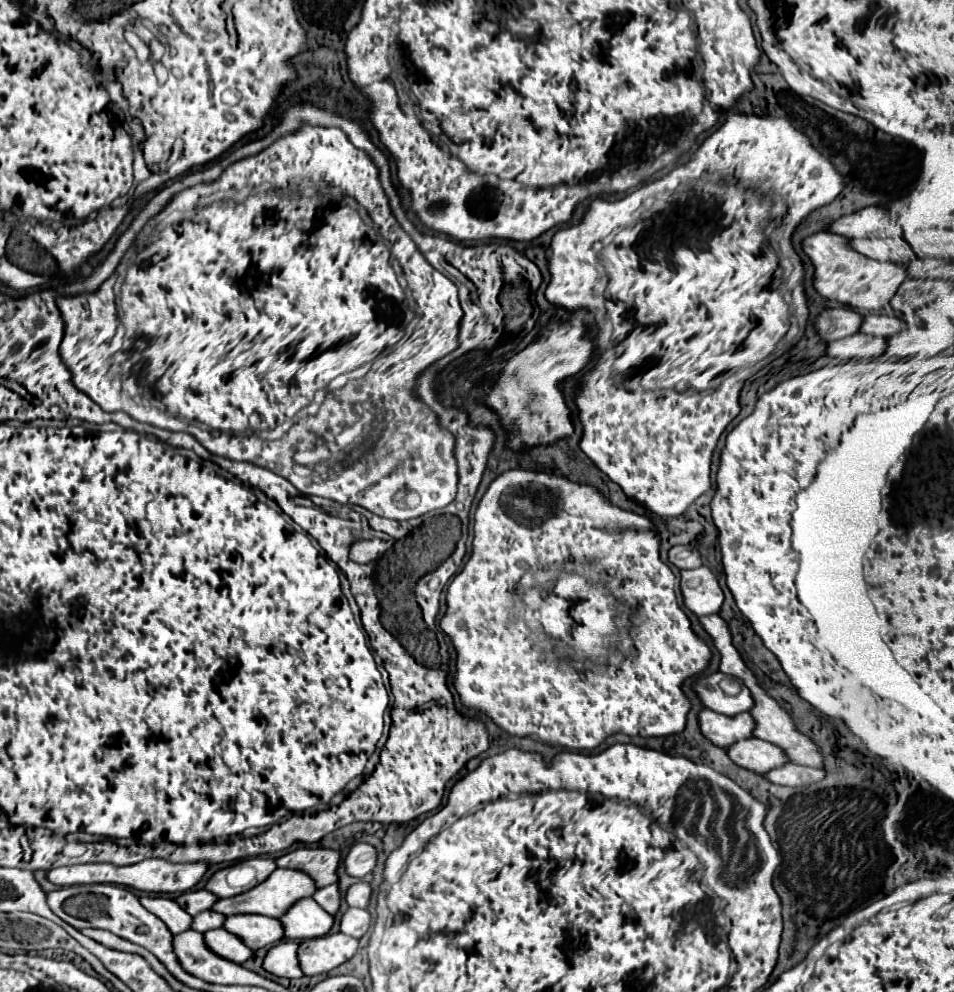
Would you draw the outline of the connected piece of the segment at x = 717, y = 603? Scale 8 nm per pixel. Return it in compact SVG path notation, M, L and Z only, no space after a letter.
M707 566L683 570L679 586L685 608L691 610L695 616L709 616L721 610L723 590L719 588L715 574Z

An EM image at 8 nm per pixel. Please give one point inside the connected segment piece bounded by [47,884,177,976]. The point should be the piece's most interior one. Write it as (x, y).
(114, 908)

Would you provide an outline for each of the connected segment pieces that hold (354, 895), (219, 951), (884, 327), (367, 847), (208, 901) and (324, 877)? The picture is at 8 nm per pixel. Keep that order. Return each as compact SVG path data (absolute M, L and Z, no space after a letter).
M357 882L353 886L349 886L345 900L351 908L367 908L369 904L369 896L371 896L371 888L367 882Z
M217 928L217 930L209 930L203 934L205 936L205 946L215 952L217 956L235 962L235 964L243 964L247 958L251 958L251 950L237 940L237 936L233 936L231 932L227 932L225 928Z
M867 314L863 316L861 322L861 332L871 334L871 336L881 336L889 338L889 328L909 328L903 320L893 318L893 316L879 316L879 314Z
M355 844L343 858L345 872L353 878L363 878L373 870L375 860L377 860L377 850L371 844Z
M191 890L191 892L183 892L181 896L177 896L175 902L191 916L197 916L197 914L209 910L217 902L217 896L207 890Z
M297 848L279 856L275 862L279 868L301 870L315 882L315 888L323 888L337 882L337 866L341 854L327 848Z

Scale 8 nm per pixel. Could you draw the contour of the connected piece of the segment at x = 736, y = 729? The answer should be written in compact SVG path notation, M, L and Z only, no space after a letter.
M703 708L699 712L701 734L705 738L709 738L709 742L713 742L715 746L721 746L721 748L731 746L737 740L751 738L753 728L755 728L755 722L753 722L749 712L743 712L743 714L737 714L737 716L717 714L709 708Z

